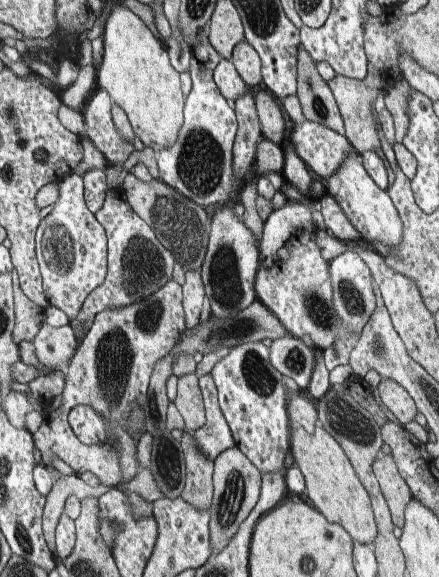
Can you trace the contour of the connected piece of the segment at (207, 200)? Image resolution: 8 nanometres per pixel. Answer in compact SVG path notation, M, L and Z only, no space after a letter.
M208 31L199 32L199 44L192 49L192 53L189 66L192 89L185 100L185 126L181 128L180 135L171 148L163 148L157 153L157 164L162 182L211 210L213 206L222 206L227 202L231 194L237 191L239 184L244 182L239 180L239 176L235 180L231 154L237 132L237 118L216 85L215 72L222 58L208 39Z

